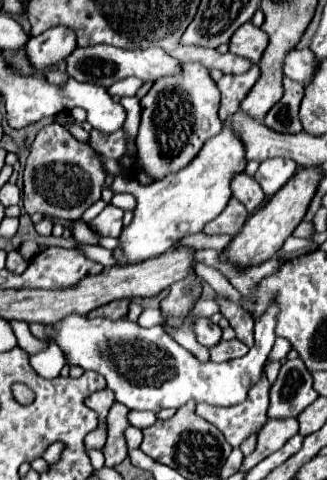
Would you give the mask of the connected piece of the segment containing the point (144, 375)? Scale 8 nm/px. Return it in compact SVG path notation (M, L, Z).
M270 305L270 309L255 320L254 347L248 351L248 355L226 363L200 363L186 349L182 349L162 327L144 329L128 319L112 321L66 315L64 319L50 325L30 323L30 333L40 341L54 341L62 349L68 365L78 365L86 371L90 369L100 373L106 379L108 389L114 391L116 403L122 403L128 409L178 409L190 399L206 401L218 407L230 407L246 399L250 385L254 385L254 381L258 381L258 377L262 375L264 363L276 339L276 313L278 307Z

